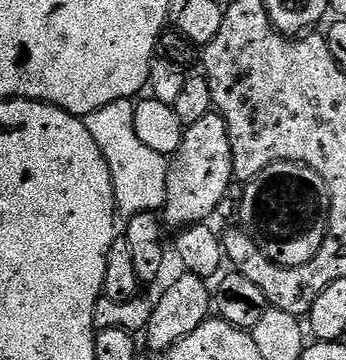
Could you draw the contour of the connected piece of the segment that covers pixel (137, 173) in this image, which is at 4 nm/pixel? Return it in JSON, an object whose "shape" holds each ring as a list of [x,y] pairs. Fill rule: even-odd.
{"shape":[[[119,100],[110,102],[110,106],[102,106],[102,110],[94,110],[83,117],[86,130],[90,130],[94,142],[98,142],[98,150],[104,152],[106,162],[110,166],[116,211],[124,218],[147,212],[159,213],[163,209],[170,163],[169,157],[150,150],[138,138],[137,131],[134,130],[135,108],[132,100]]]}

